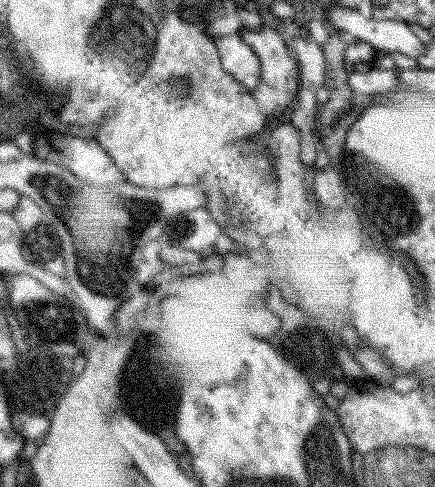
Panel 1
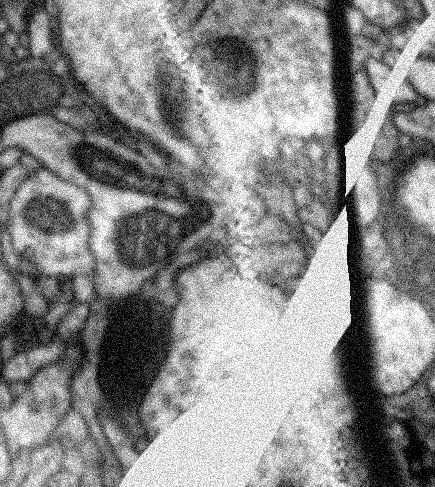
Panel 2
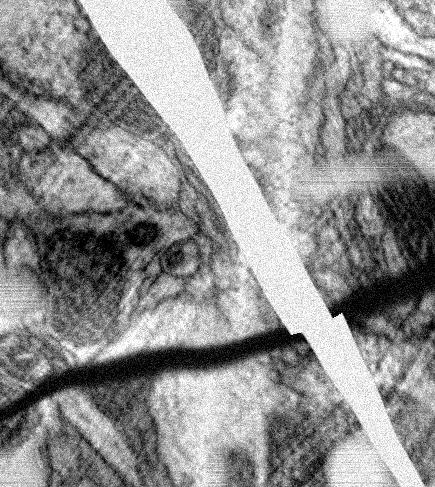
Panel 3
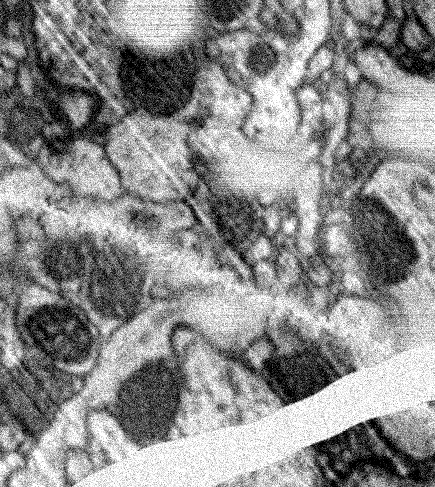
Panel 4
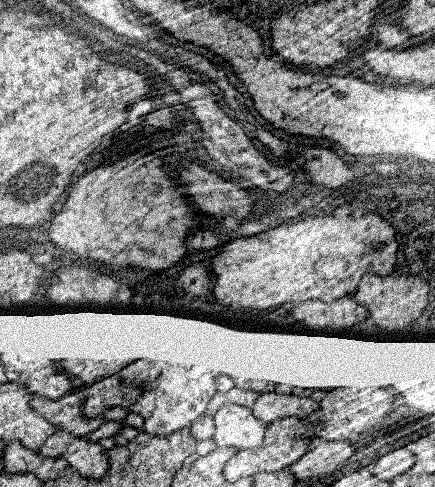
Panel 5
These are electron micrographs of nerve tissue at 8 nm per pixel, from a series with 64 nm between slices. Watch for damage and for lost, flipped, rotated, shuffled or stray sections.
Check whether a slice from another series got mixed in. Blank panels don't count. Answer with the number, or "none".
5

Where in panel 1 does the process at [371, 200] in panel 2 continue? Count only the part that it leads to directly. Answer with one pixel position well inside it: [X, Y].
[328, 188]

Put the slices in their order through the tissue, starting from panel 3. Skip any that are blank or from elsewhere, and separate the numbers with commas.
3, 4, 1, 2

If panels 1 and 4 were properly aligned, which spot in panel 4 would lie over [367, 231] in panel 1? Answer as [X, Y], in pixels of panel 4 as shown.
[373, 272]

